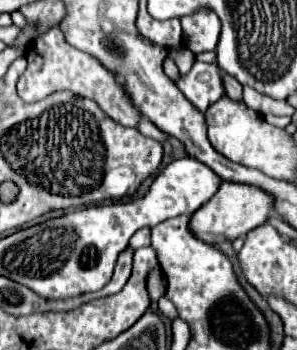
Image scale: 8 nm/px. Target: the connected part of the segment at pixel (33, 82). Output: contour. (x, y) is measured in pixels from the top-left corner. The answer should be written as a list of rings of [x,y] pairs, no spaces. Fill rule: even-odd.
[[[54,27],[35,39],[26,53],[26,59],[27,69],[17,84],[17,92],[25,102],[43,100],[55,90],[71,90],[77,96],[95,100],[109,118],[123,126],[137,128],[137,124],[141,122],[143,114],[135,108],[127,90],[117,84],[115,74],[107,70],[97,58],[69,46],[59,27]]]

